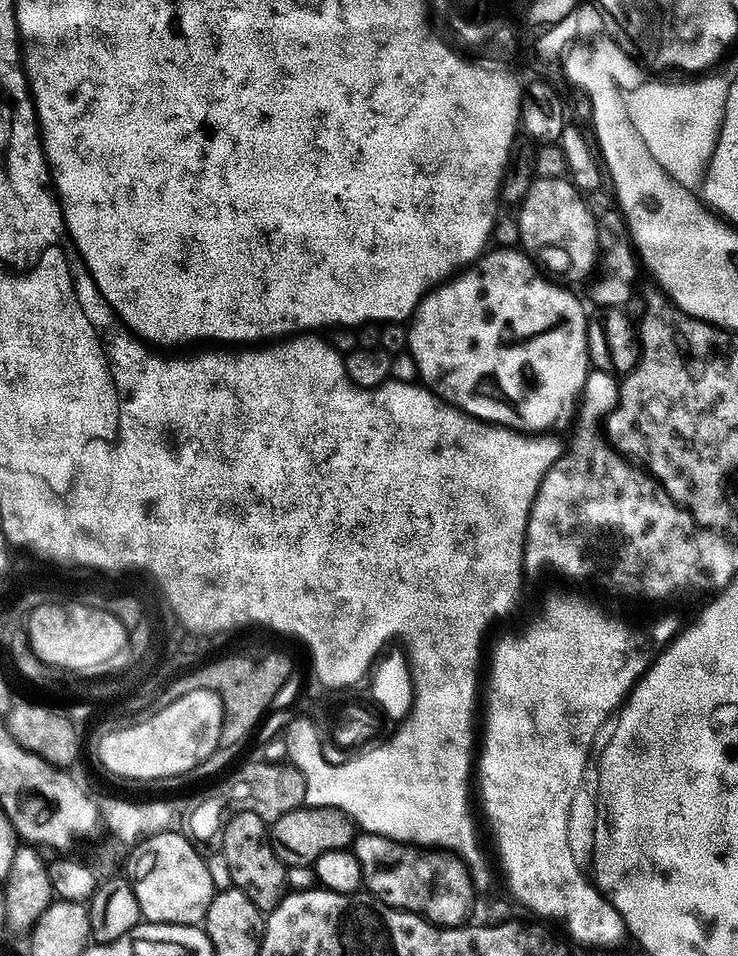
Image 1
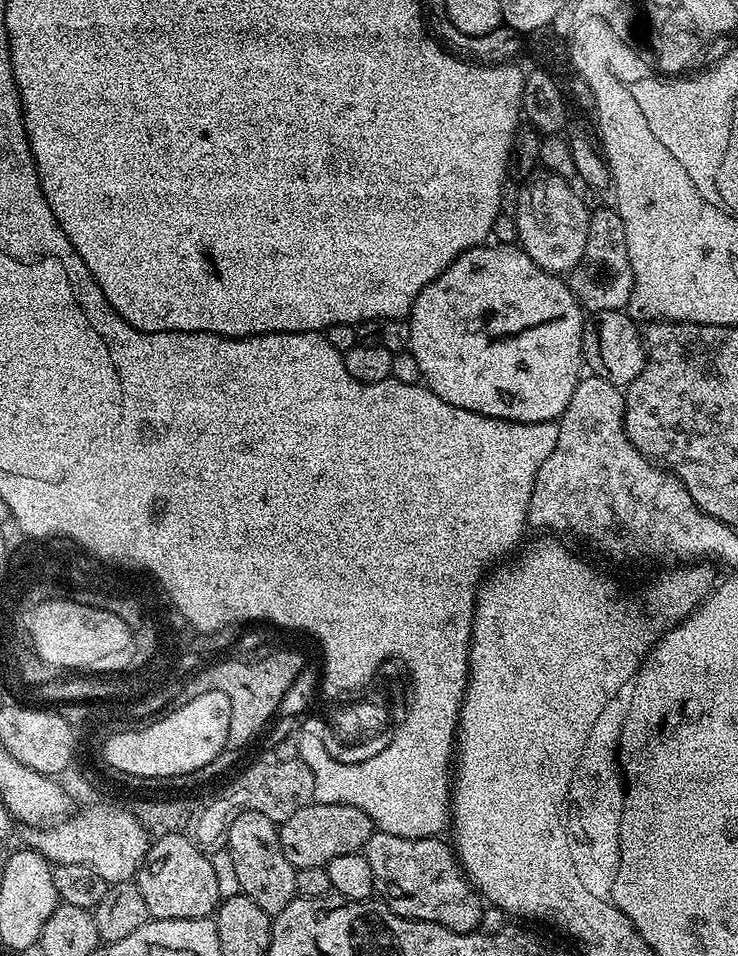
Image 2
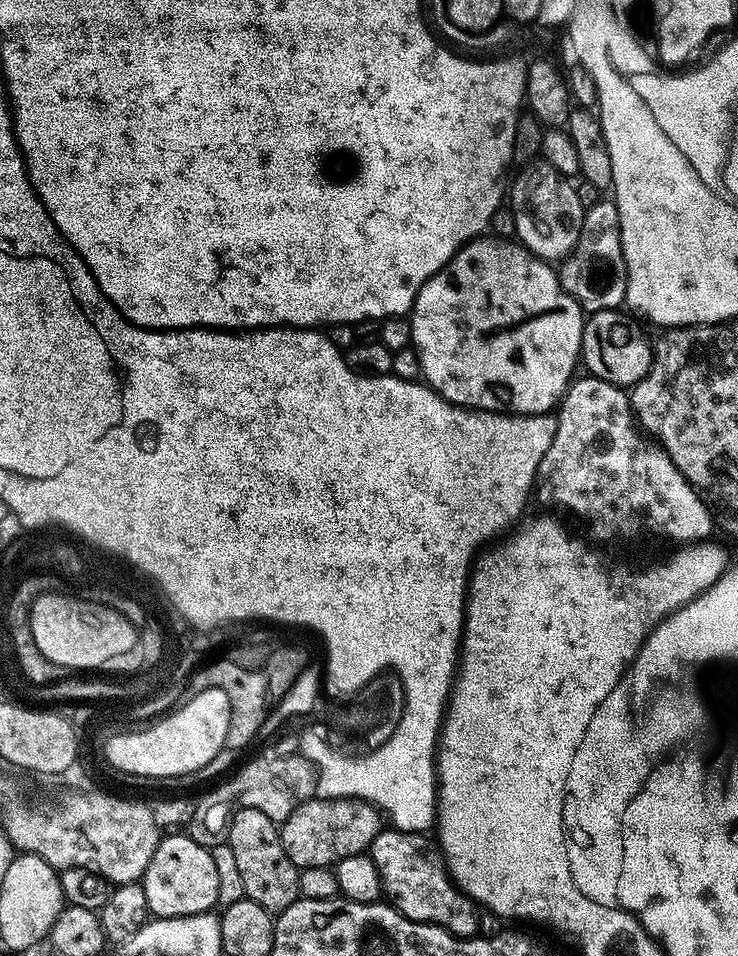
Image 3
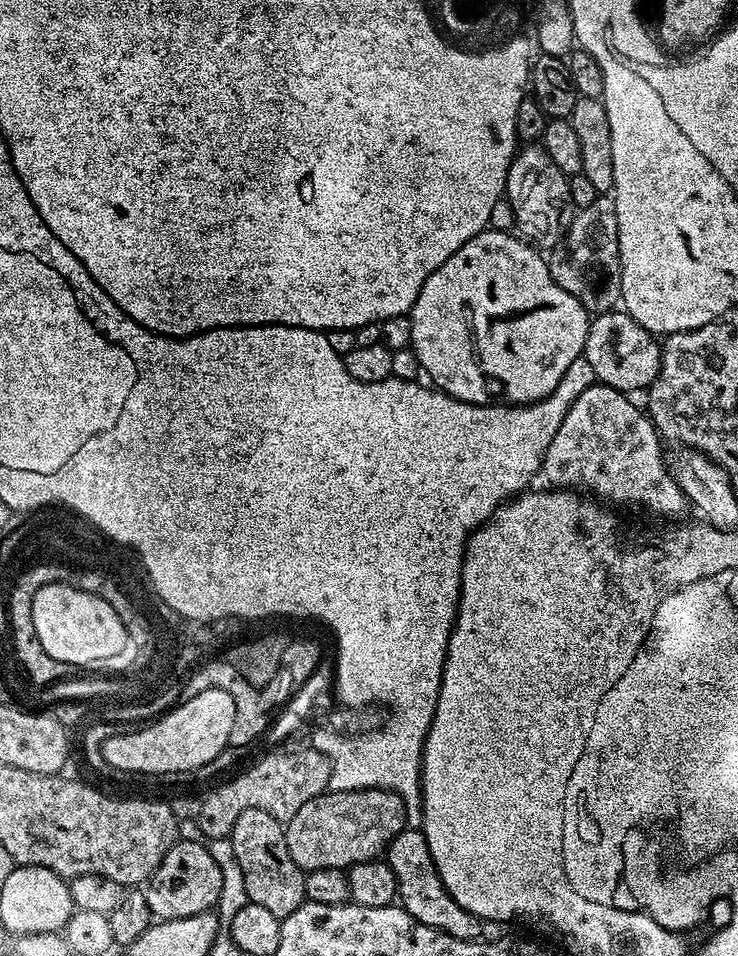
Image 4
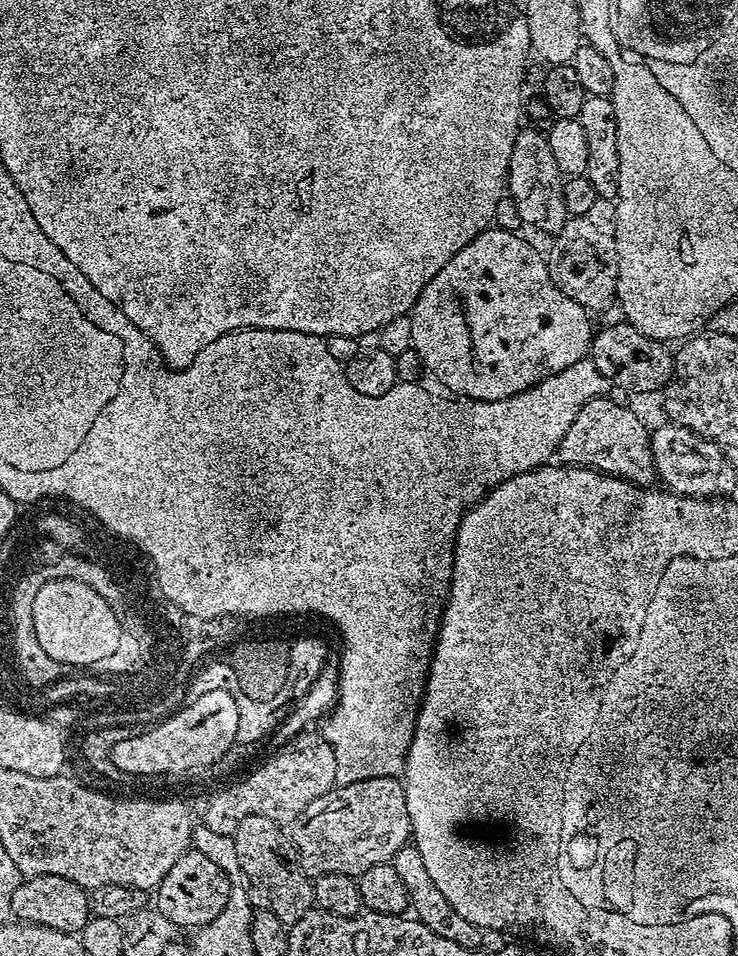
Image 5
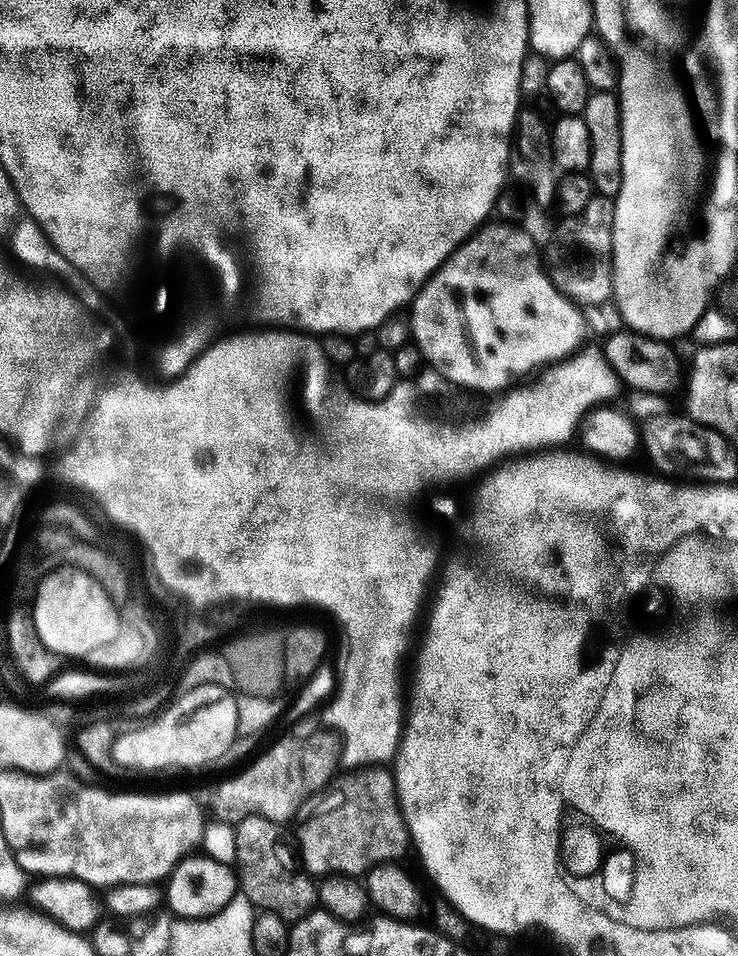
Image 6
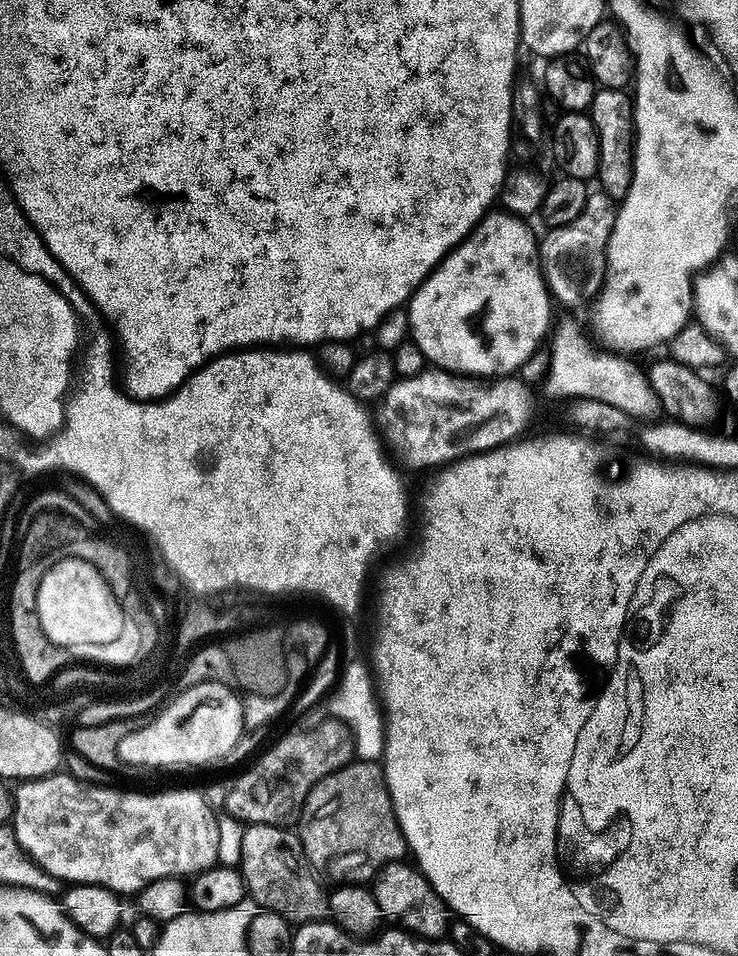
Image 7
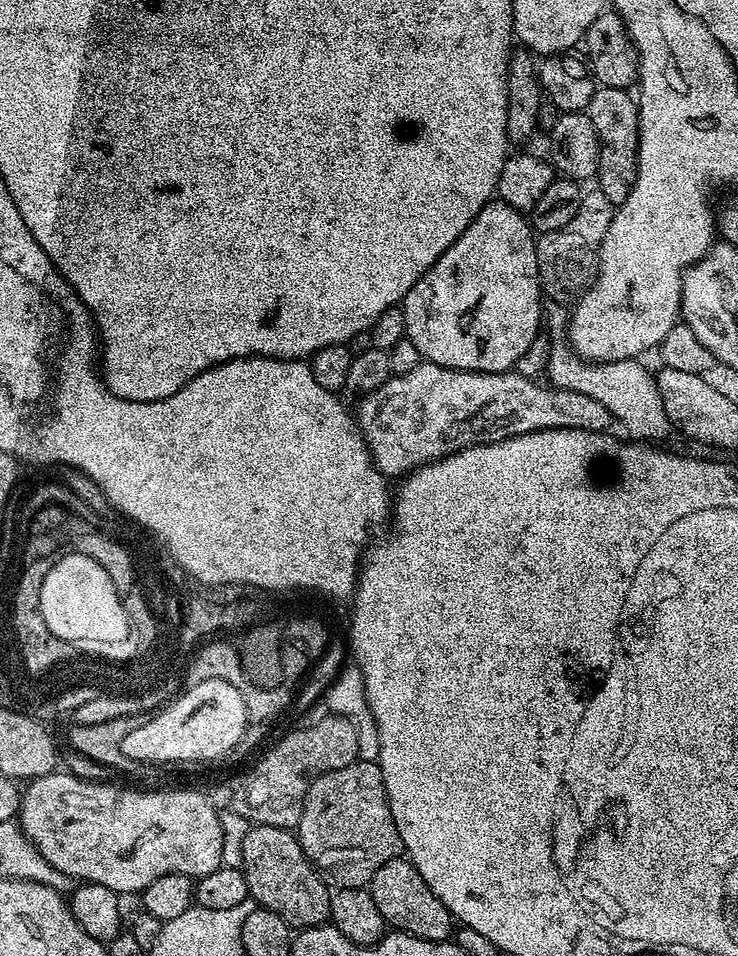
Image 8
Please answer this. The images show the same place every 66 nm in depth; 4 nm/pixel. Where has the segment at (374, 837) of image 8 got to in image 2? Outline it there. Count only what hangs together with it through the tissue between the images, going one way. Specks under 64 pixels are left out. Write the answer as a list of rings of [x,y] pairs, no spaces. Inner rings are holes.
[[[313,802],[302,806],[302,810],[297,810],[294,814],[290,814],[290,818],[286,818],[286,822],[279,825],[278,831],[282,854],[286,854],[286,858],[295,868],[305,868],[306,866],[323,868],[334,858],[341,856],[341,854],[354,854],[361,851],[364,843],[372,837],[374,825],[372,819],[360,808],[355,808],[349,804],[317,804]]]

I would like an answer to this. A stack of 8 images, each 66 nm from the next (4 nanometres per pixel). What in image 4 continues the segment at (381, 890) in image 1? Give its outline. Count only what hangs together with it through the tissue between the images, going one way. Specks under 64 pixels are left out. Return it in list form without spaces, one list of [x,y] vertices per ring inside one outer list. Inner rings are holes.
[[[405,827],[404,831],[390,841],[386,849],[386,863],[390,870],[394,870],[394,878],[398,882],[396,894],[404,911],[418,922],[431,928],[439,928],[441,932],[459,940],[480,940],[481,920],[462,910],[462,906],[458,906],[458,902],[454,902],[454,898],[446,890],[432,861],[426,838],[419,827]]]

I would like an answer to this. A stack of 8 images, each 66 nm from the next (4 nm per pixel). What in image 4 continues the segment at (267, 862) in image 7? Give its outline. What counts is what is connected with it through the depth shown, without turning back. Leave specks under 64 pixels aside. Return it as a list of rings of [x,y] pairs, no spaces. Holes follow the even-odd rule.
[[[242,810],[238,822],[234,822],[230,837],[234,846],[234,858],[242,866],[242,882],[246,882],[246,894],[251,903],[270,910],[279,920],[286,919],[298,906],[306,903],[304,894],[304,869],[298,867],[286,846],[285,825],[274,819],[266,810]]]

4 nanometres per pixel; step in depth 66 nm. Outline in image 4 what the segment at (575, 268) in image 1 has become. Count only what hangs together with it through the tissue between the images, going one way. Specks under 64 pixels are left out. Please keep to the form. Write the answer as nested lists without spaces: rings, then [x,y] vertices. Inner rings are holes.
[[[539,143],[528,144],[525,148],[523,145],[513,156],[504,196],[514,210],[516,228],[523,239],[544,250],[555,248],[563,240],[574,215],[569,177],[564,176],[558,166],[554,166],[550,154],[546,154]]]

